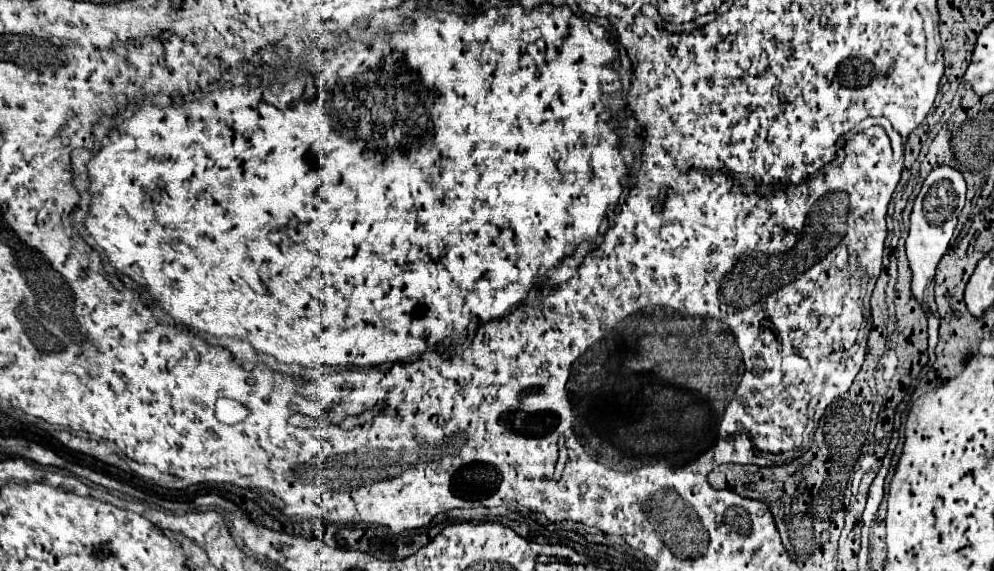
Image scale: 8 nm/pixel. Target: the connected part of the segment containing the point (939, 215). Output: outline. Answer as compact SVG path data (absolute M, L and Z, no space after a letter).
M937 165L925 179L915 203L913 203L913 213L911 213L911 231L907 237L907 259L913 271L913 281L911 281L911 291L915 295L915 299L925 305L925 309L929 311L929 359L933 361L935 355L935 345L937 345L937 329L939 329L939 317L937 317L937 309L935 309L935 299L933 299L933 277L935 277L935 269L937 263L941 261L941 257L945 255L949 241L953 237L955 225L957 225L957 215L963 209L965 203L965 179L963 173L947 167L947 165Z

